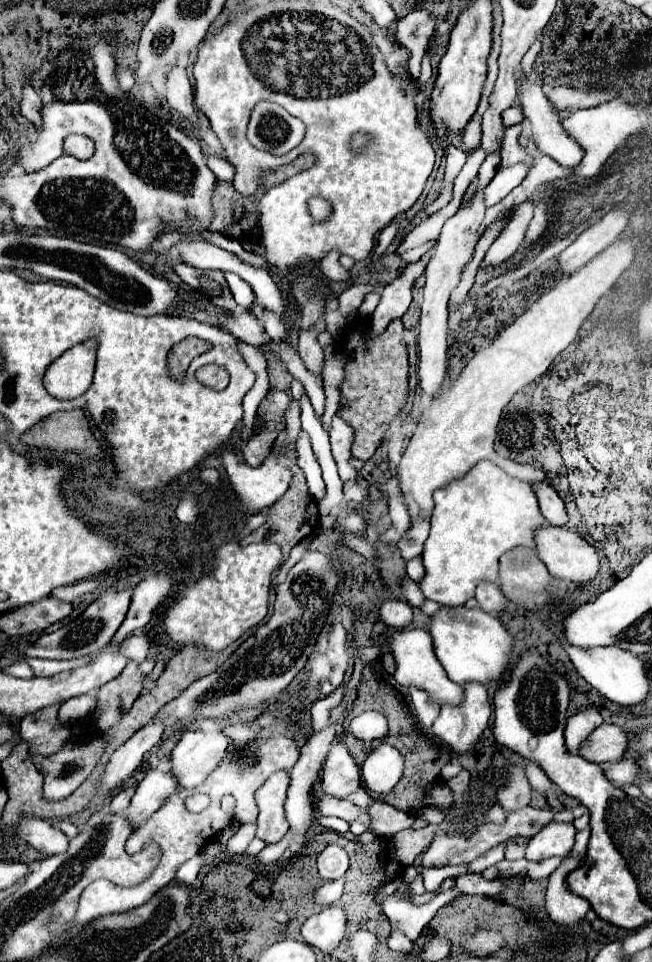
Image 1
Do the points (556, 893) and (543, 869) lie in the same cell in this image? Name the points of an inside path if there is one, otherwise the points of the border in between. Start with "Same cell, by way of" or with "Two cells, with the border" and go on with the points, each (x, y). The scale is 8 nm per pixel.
Two cells, with the border (547, 880), (547, 878), (550, 878), (550, 875), (554, 873), (554, 871), (556, 871), (556, 869), (558, 869), (558, 867), (562, 864), (562, 858)

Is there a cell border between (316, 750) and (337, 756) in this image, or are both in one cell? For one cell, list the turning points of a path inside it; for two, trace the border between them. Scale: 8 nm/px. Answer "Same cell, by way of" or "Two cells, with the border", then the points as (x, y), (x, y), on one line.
Two cells, with the border (319, 785), (321, 782), (321, 770), (325, 765), (328, 751), (331, 749), (331, 744), (335, 742), (335, 740), (339, 739)

